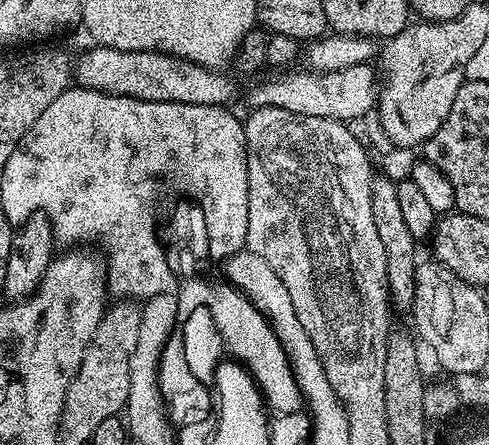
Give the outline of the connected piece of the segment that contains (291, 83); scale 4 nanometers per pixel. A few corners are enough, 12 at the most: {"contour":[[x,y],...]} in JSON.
{"contour":[[372,63],[277,74],[250,109],[360,121],[374,111]]}

